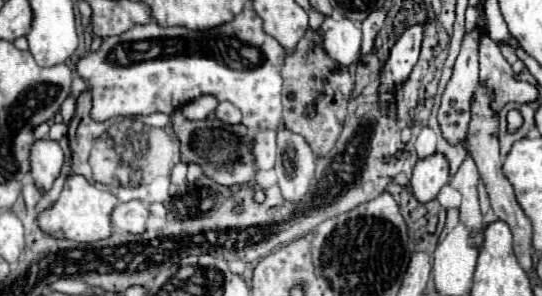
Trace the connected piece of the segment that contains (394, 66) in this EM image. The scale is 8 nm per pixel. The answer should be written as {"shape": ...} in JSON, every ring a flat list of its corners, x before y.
{"shape":[[411,26,391,46,389,56,379,72,379,78,381,78,379,100,381,100,381,104,395,104,397,98,393,94,393,88,405,84,405,80,409,78,409,74,419,58,421,38,423,38,423,26]]}

